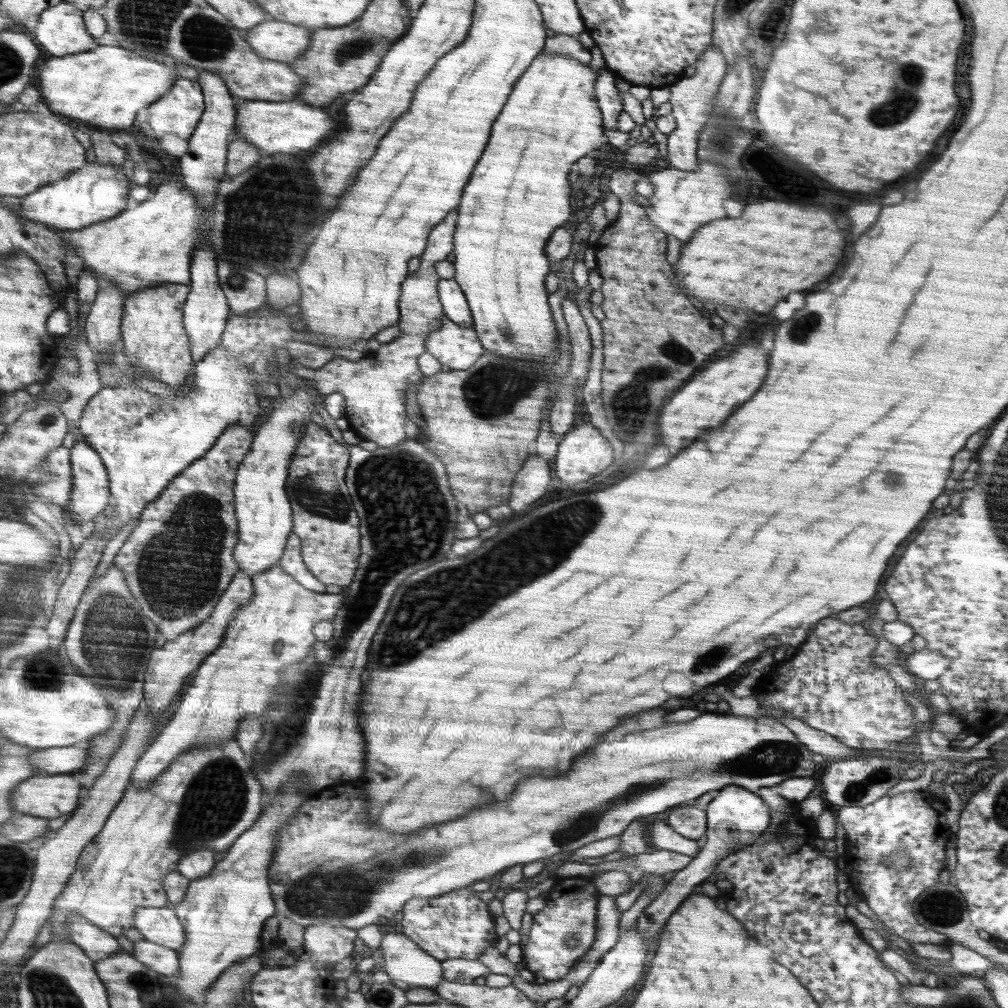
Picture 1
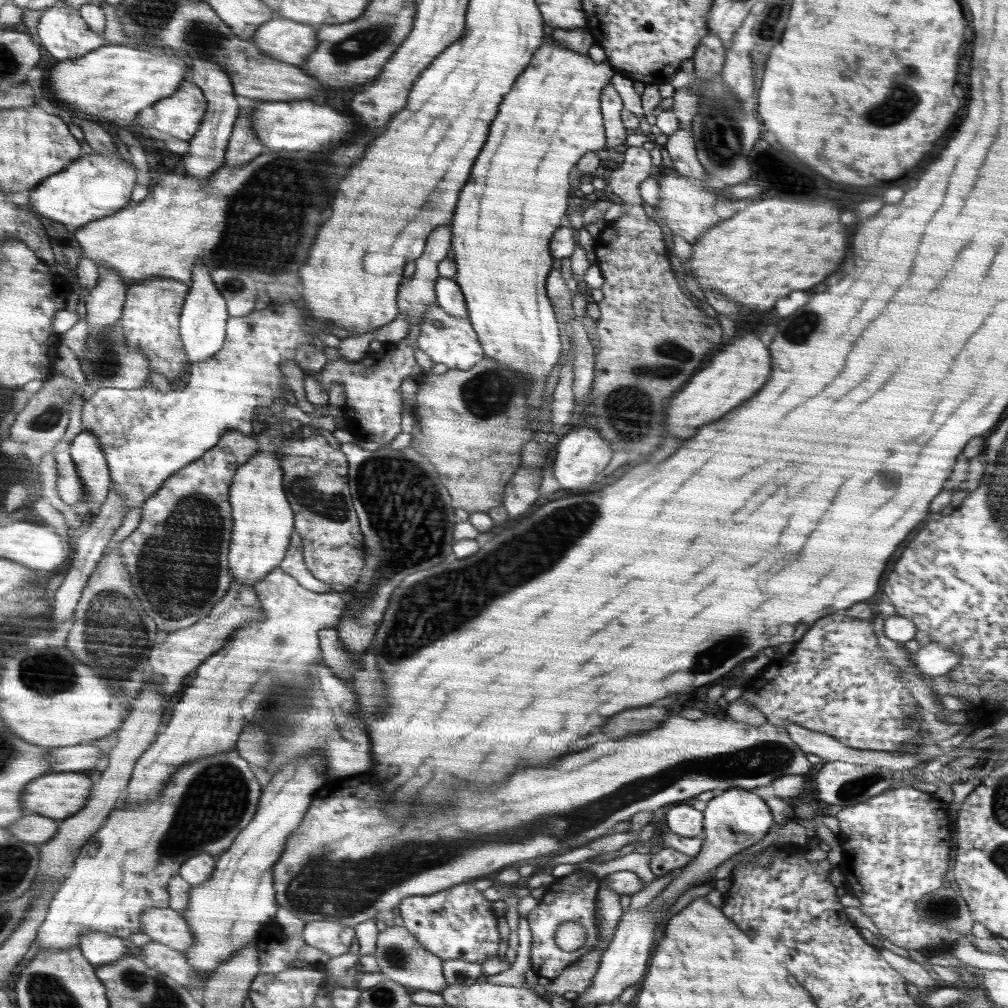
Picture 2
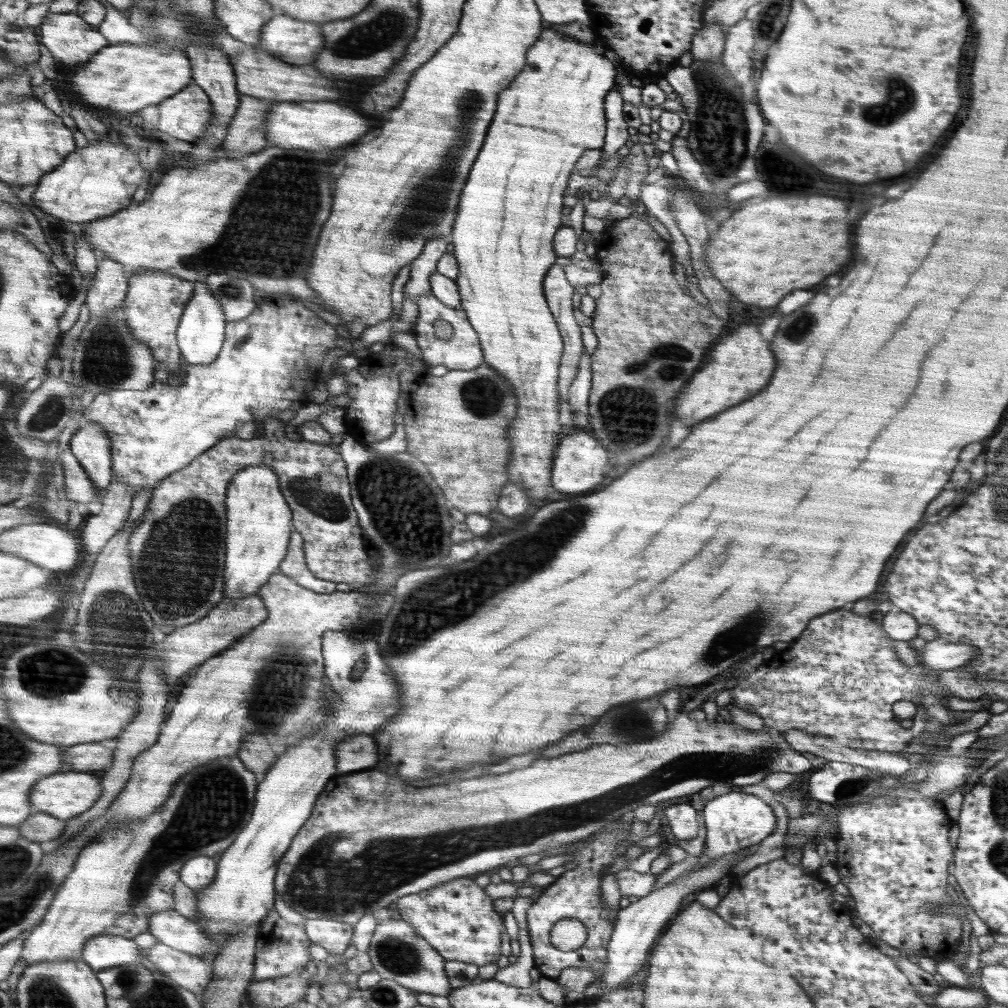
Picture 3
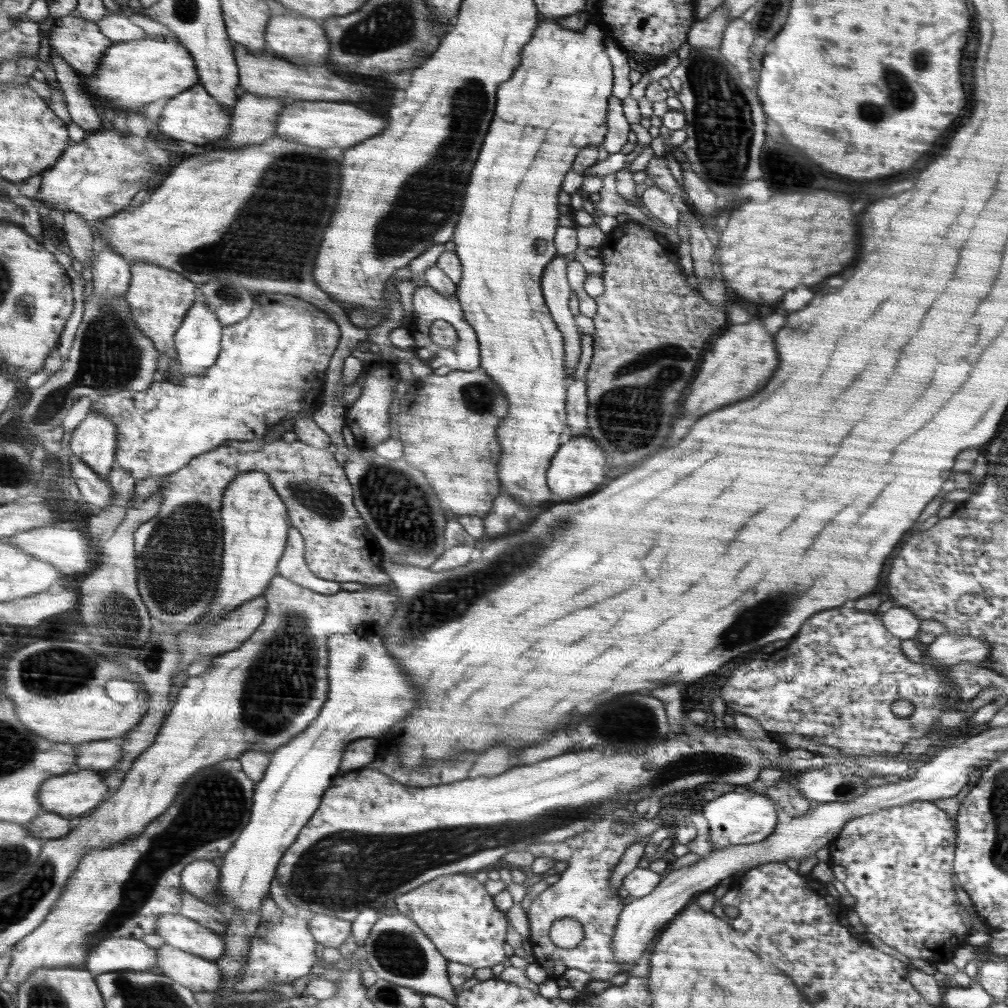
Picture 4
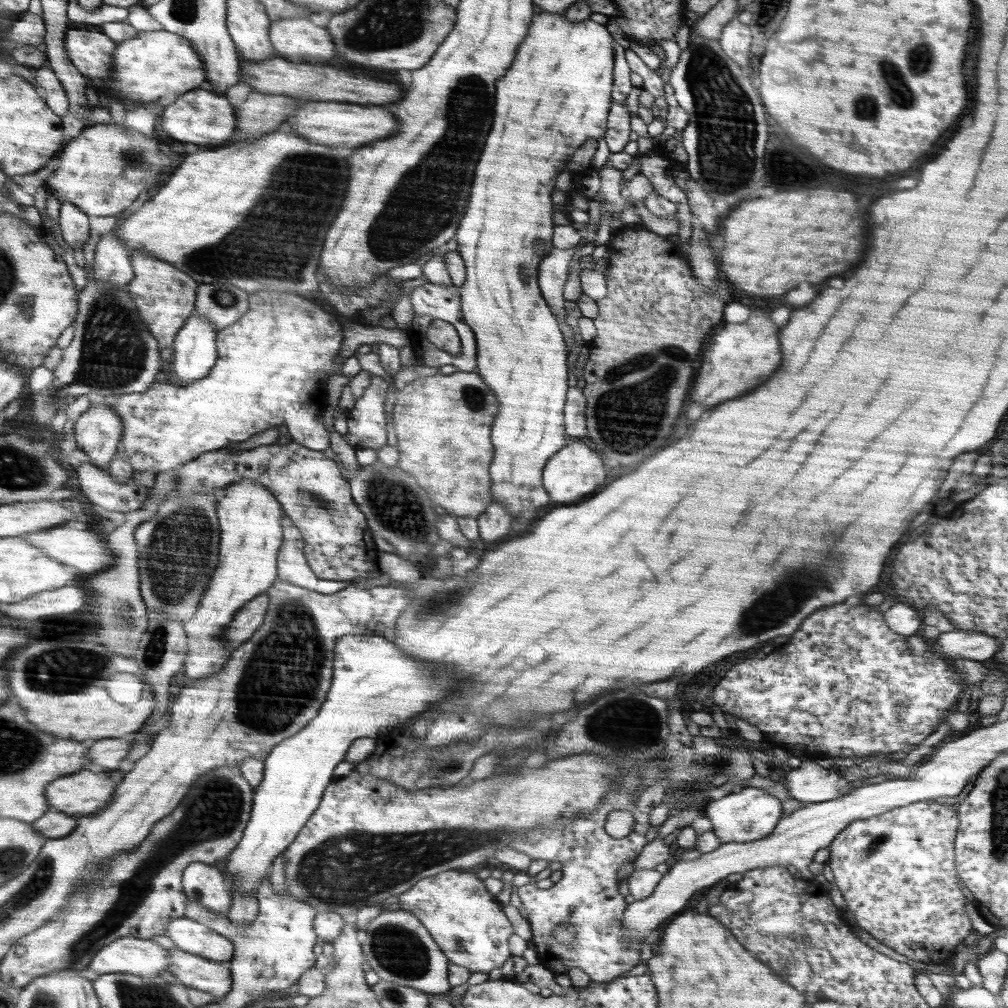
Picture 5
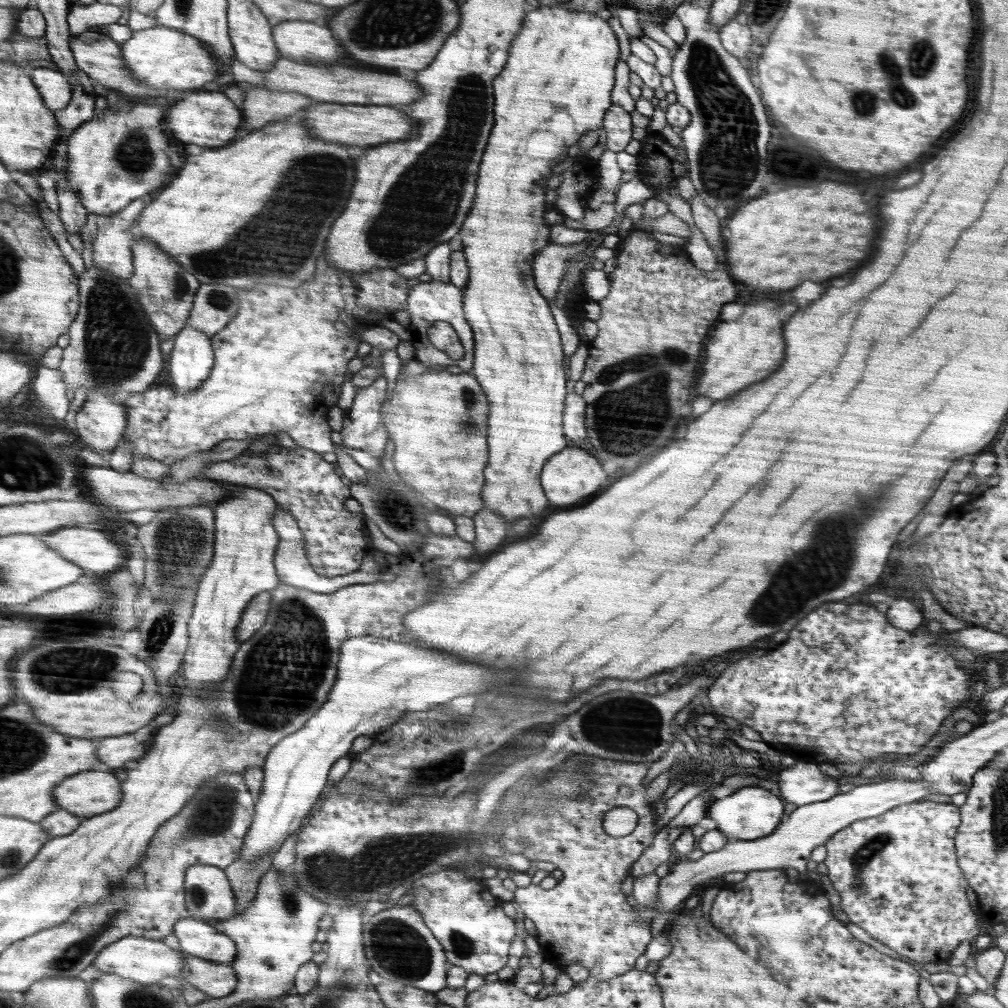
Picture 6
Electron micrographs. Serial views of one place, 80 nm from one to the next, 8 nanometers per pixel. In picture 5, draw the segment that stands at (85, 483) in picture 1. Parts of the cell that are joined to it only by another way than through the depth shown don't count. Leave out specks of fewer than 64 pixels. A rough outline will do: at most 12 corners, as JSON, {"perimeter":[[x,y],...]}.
{"perimeter":[[108,403],[76,420],[74,438],[94,466],[118,453],[123,419]]}

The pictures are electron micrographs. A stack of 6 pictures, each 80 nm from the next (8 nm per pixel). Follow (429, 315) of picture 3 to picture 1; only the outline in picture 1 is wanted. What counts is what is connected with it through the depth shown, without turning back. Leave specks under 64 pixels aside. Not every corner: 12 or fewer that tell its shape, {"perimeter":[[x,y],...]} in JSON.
{"perimeter":[[446,315],[425,347],[441,364],[469,370],[486,352],[473,328]]}

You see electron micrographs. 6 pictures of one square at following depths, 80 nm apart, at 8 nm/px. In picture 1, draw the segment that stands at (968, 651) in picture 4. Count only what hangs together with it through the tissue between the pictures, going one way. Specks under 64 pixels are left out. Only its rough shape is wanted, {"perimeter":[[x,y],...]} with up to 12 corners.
{"perimeter":[[926,648],[902,662],[919,681],[944,675],[948,660]]}

